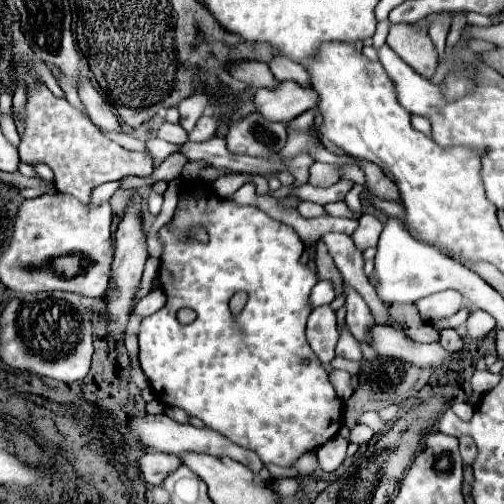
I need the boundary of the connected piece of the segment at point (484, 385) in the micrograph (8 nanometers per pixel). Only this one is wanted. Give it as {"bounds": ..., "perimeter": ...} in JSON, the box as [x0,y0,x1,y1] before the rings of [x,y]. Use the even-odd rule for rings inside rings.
{"bounds":[471,371,499,393],"perimeter":[[[481,371],[481,373],[475,373],[473,379],[471,379],[471,387],[485,393],[489,389],[493,389],[497,383],[499,383],[499,373],[489,373],[489,371]]]}

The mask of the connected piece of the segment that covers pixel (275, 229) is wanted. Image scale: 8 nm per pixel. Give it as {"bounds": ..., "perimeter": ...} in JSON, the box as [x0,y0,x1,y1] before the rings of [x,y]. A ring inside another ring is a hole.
{"bounds":[139,183,343,467],"perimeter":[[[189,183],[187,187],[189,187],[189,191],[183,189],[185,201],[179,201],[172,220],[159,231],[159,239],[163,243],[161,279],[163,279],[163,283],[167,283],[161,289],[167,295],[167,303],[157,313],[145,317],[143,323],[141,323],[141,333],[139,333],[139,361],[141,361],[141,369],[147,375],[151,387],[155,389],[157,399],[163,401],[165,405],[185,409],[189,415],[201,419],[209,429],[225,435],[229,441],[233,441],[233,443],[237,443],[237,445],[241,445],[245,449],[255,451],[265,465],[267,463],[275,463],[275,465],[281,465],[281,467],[291,467],[291,463],[297,457],[301,457],[303,453],[309,453],[309,451],[321,447],[331,437],[335,437],[339,427],[341,427],[341,423],[343,423],[343,401],[333,391],[333,387],[331,387],[331,383],[327,379],[327,371],[321,367],[317,355],[313,353],[313,349],[309,347],[309,343],[305,339],[305,321],[307,321],[307,317],[311,313],[307,301],[309,301],[311,287],[317,283],[317,277],[315,277],[311,267],[301,263],[303,243],[301,243],[299,235],[295,233],[295,229],[291,229],[285,223],[279,223],[279,221],[271,219],[267,213],[263,213],[257,207],[251,207],[251,205],[239,207],[239,205],[235,205],[231,201],[219,199],[215,193],[211,193],[209,188],[204,187],[202,190],[202,185],[197,188],[197,183]],[[197,225],[203,226],[207,233],[209,233],[209,243],[197,243],[195,239],[189,237],[191,229]],[[237,291],[245,291],[249,299],[247,299],[247,303],[243,307],[241,315],[235,319],[235,317],[231,317],[231,311],[229,311],[229,299]],[[183,307],[189,307],[189,309],[193,309],[197,313],[197,319],[191,325],[181,325],[177,321],[177,311],[183,309]]]}

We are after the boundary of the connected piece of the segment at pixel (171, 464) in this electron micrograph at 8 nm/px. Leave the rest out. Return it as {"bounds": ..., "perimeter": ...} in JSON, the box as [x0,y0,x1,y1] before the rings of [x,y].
{"bounds":[141,455,181,479],"perimeter":[[[143,455],[141,459],[141,471],[145,479],[163,479],[167,473],[177,469],[181,465],[177,455]]]}

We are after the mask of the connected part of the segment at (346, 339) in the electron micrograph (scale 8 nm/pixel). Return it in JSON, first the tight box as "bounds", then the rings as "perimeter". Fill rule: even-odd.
{"bounds":[337,329,361,361],"perimeter":[[[345,329],[339,337],[339,343],[337,343],[337,355],[345,357],[345,359],[351,359],[351,361],[361,361],[361,349],[359,349],[359,341]]]}

